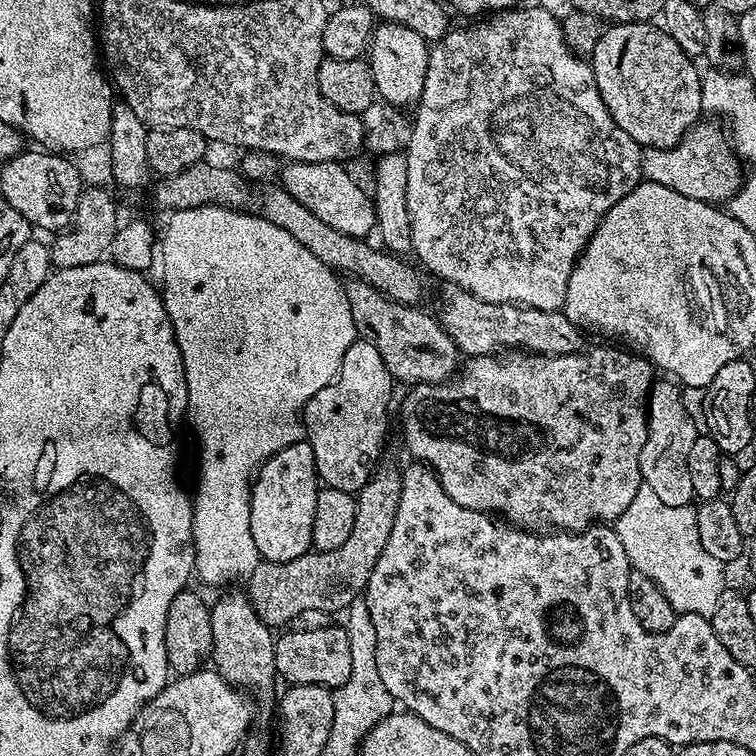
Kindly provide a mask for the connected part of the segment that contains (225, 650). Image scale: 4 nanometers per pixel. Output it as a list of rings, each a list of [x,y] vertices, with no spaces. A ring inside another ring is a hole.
[[[224,590],[220,597],[215,601],[211,601],[212,617],[210,618],[210,626],[212,627],[212,655],[211,663],[214,665],[214,670],[223,680],[231,684],[233,688],[239,688],[245,693],[253,694],[256,692],[255,699],[268,700],[272,696],[271,688],[278,684],[276,674],[276,663],[274,662],[274,650],[276,642],[274,639],[273,629],[267,624],[262,623],[258,618],[254,606],[248,600],[247,591],[232,592],[236,590]]]

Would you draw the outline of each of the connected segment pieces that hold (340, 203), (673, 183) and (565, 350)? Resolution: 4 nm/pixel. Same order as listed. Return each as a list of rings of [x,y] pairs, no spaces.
[[[293,160],[283,165],[279,183],[291,194],[310,214],[322,218],[326,226],[334,226],[347,236],[358,236],[361,238],[371,237],[377,227],[376,208],[373,197],[364,193],[358,185],[352,181],[352,176],[347,172],[345,165],[340,162],[298,162]]]
[[[704,123],[693,124],[691,130],[674,146],[643,149],[640,171],[647,183],[670,186],[670,190],[678,190],[678,194],[686,194],[686,198],[719,205],[731,200],[739,190],[742,183],[742,161],[736,155],[723,127],[719,123]]]
[[[448,284],[445,289],[444,305],[438,311],[438,319],[465,357],[490,356],[501,350],[527,350],[541,356],[565,356],[581,351],[581,329],[571,324],[563,311],[547,312],[518,304],[491,304],[456,284]]]

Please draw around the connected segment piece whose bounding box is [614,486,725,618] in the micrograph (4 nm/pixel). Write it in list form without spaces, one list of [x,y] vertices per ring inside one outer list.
[[[641,486],[638,494],[634,494],[634,502],[614,521],[614,527],[629,565],[659,586],[677,614],[710,618],[725,590],[724,562],[715,559],[702,546],[696,511],[692,506],[666,506],[654,490]]]

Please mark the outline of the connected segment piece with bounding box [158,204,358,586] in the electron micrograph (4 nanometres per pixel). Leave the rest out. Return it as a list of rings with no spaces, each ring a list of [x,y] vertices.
[[[206,204],[201,208],[187,208],[186,210],[178,210],[171,213],[167,217],[168,225],[164,228],[164,236],[159,237],[158,240],[158,268],[160,264],[160,272],[164,275],[164,288],[162,284],[162,299],[164,301],[164,309],[172,323],[172,329],[176,335],[178,342],[178,350],[182,354],[182,362],[184,363],[184,377],[186,378],[186,390],[188,391],[188,407],[186,409],[186,416],[192,419],[192,428],[196,431],[196,440],[200,443],[200,473],[196,476],[196,496],[191,497],[192,501],[192,544],[196,548],[196,566],[194,569],[195,579],[201,580],[204,584],[224,584],[220,586],[232,586],[235,580],[243,581],[245,578],[251,576],[252,571],[261,564],[260,555],[258,554],[258,546],[254,546],[254,534],[250,534],[250,502],[252,501],[251,483],[260,467],[264,464],[274,453],[282,450],[286,446],[295,444],[296,441],[305,439],[306,433],[304,431],[303,423],[298,422],[301,419],[305,406],[310,402],[310,398],[314,398],[314,394],[318,394],[318,390],[322,390],[322,386],[326,386],[338,374],[338,370],[342,366],[342,358],[346,358],[346,350],[350,350],[350,346],[358,339],[358,333],[354,326],[354,314],[350,308],[350,302],[344,293],[344,284],[341,277],[337,275],[333,269],[325,266],[318,258],[314,258],[314,254],[310,254],[310,250],[306,250],[306,246],[302,246],[302,242],[298,242],[286,230],[282,230],[278,226],[274,226],[270,222],[266,222],[260,216],[253,216],[246,212],[237,212],[235,208],[219,208],[216,204]]]

